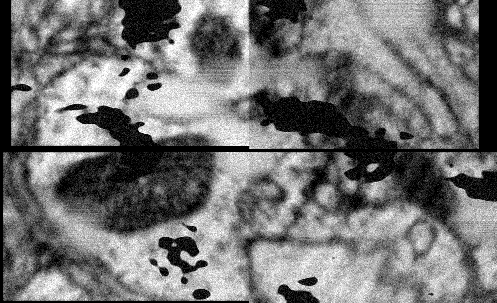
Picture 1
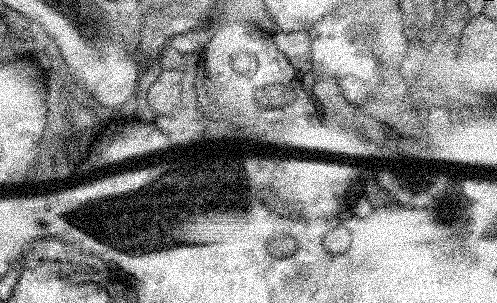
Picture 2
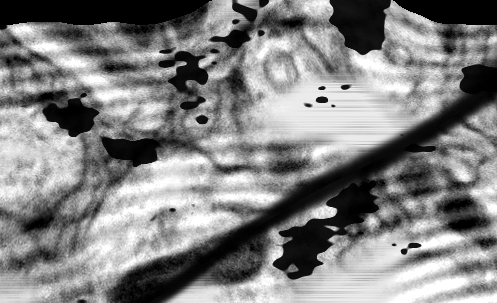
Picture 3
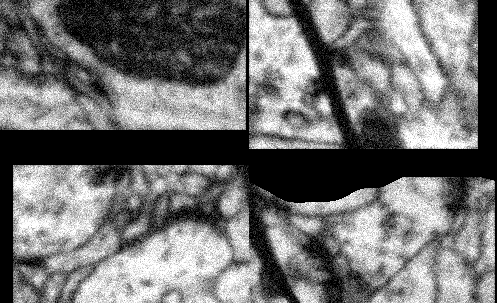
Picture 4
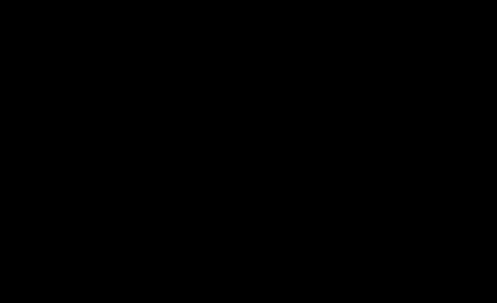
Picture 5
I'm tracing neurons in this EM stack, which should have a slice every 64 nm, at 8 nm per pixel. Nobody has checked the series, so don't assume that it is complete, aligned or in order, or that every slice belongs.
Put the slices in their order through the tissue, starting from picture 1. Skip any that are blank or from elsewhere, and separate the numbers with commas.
1, 4, 3, 2

